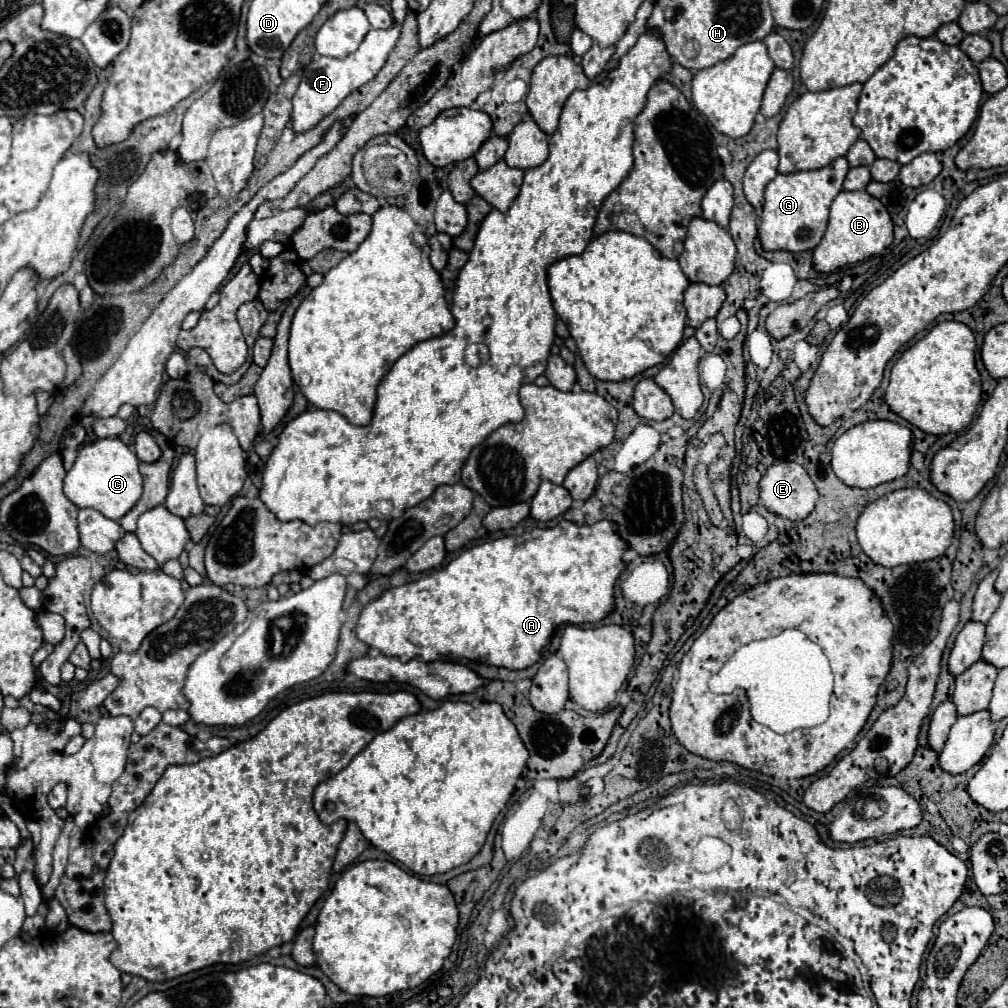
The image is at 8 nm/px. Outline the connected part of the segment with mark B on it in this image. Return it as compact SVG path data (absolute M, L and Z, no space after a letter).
M866 190L858 192L840 192L830 206L830 222L824 238L814 248L812 262L816 272L834 272L842 266L856 264L868 256L880 254L884 248L892 244L892 220L888 210L878 202L878 198L870 196Z

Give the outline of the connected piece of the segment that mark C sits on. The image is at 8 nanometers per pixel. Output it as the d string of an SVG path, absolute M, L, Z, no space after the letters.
M92 438L82 446L78 458L64 478L64 494L78 508L94 508L110 520L120 520L142 496L142 476L138 472L140 460L118 438Z

